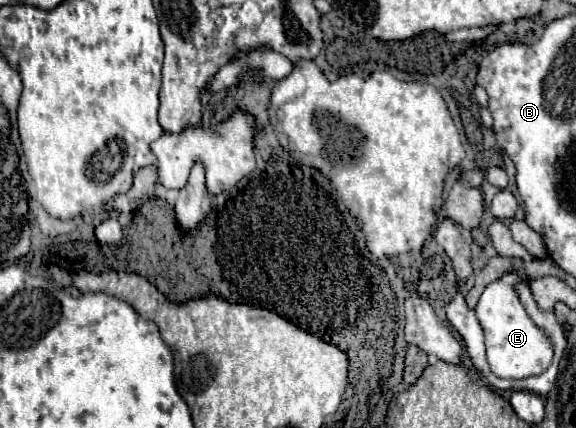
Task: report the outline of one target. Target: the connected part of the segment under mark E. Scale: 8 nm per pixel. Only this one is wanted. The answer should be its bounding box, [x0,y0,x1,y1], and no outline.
[474,272,554,380]

